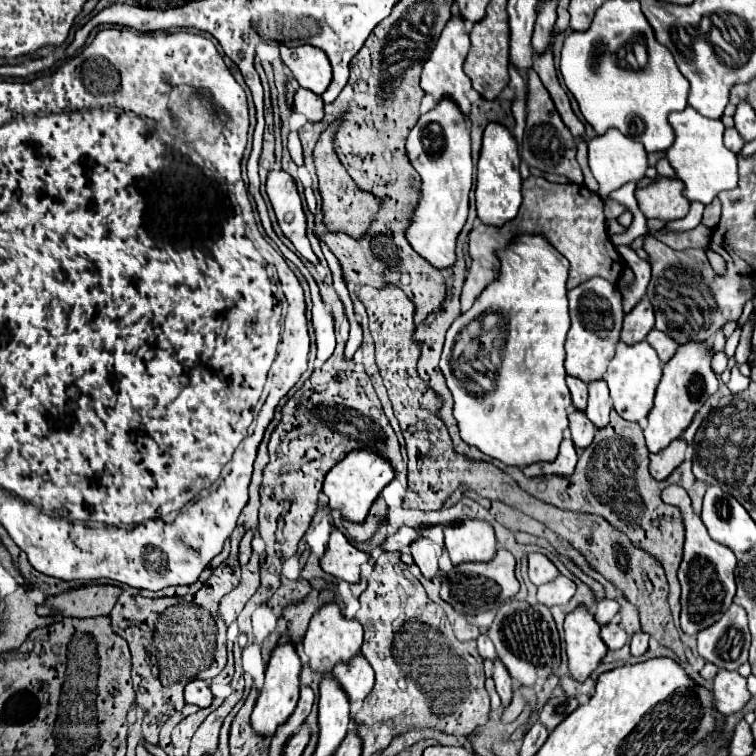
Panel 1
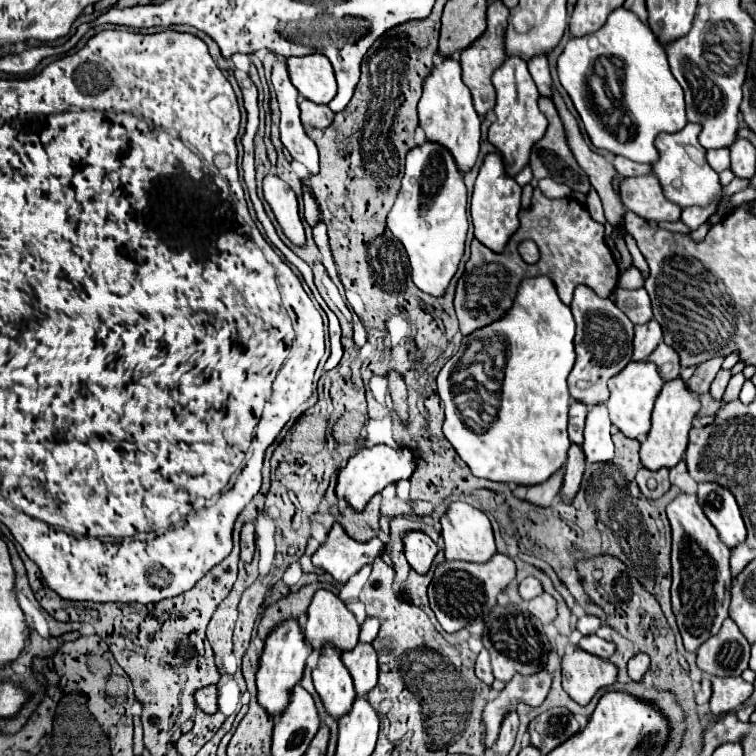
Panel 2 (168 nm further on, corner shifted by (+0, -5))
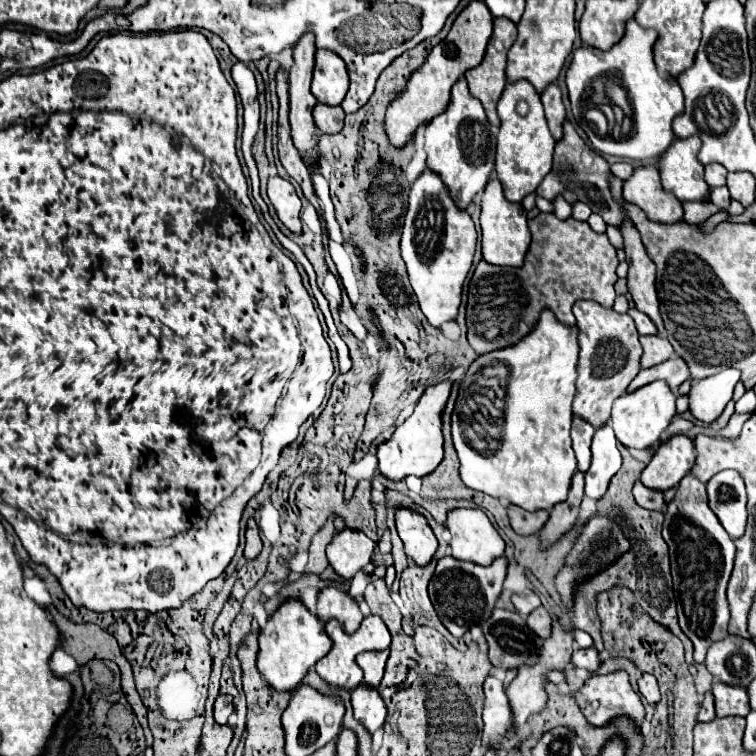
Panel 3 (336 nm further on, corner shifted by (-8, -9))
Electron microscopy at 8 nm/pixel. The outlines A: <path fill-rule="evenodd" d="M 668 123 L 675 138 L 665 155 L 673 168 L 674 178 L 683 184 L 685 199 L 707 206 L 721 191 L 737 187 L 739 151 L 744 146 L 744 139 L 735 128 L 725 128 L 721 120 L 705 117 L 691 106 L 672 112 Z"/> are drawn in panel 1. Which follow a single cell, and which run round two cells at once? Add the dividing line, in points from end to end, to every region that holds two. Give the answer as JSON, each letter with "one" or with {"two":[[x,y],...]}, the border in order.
{"A":{"two":[[726,128],[723,131],[722,142],[729,150],[738,155]]}}

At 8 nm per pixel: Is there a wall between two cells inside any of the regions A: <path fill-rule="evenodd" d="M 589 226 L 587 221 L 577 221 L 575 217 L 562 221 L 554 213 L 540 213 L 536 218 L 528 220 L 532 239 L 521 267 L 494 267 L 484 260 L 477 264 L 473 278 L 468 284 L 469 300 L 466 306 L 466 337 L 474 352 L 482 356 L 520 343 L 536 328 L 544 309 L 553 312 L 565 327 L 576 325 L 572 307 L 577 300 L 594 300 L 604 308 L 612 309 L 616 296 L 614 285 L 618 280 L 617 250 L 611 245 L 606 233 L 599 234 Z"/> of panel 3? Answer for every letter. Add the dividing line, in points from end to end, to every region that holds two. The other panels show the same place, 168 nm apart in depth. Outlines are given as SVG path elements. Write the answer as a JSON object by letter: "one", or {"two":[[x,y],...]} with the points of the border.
{"A":"one"}

